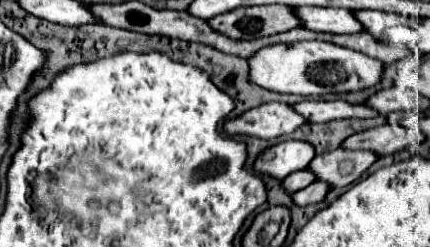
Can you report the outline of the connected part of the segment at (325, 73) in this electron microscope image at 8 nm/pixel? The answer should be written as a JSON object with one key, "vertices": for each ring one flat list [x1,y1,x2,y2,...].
{"vertices":[[301,41,301,43,275,43,259,49,249,63,249,79,275,93,293,93,293,95,327,95,327,93,345,93,371,87,379,81,383,63,371,59,363,53,337,47,325,41]]}

